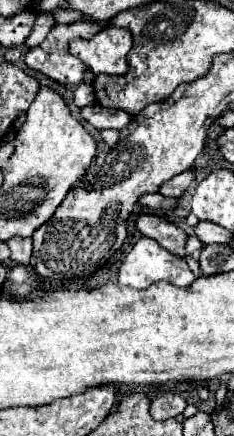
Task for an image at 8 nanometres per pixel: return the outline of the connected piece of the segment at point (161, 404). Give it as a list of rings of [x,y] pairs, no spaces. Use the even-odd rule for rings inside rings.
[[[159,392],[153,400],[151,400],[151,416],[153,420],[167,420],[167,418],[175,418],[177,414],[181,414],[185,410],[187,402],[183,400],[181,394],[177,392]]]

